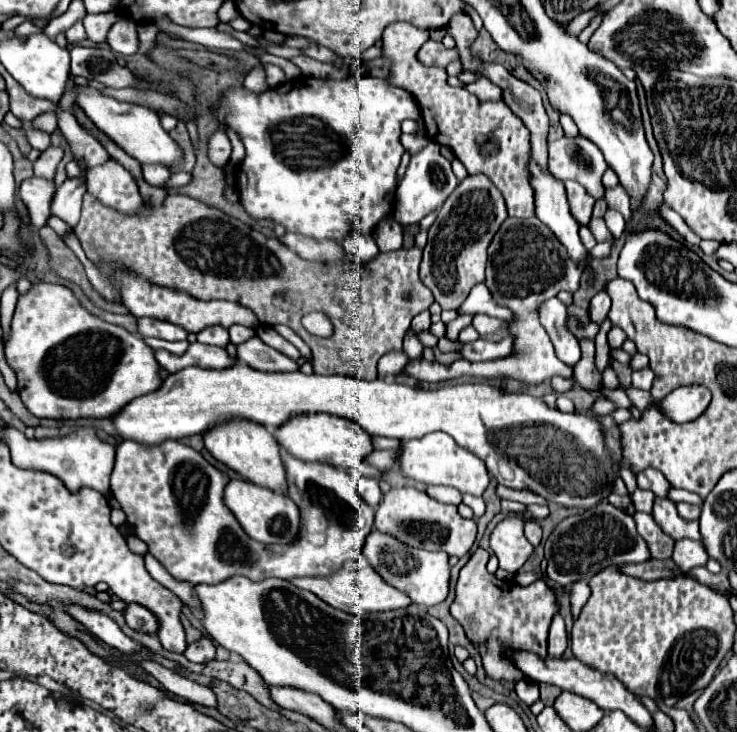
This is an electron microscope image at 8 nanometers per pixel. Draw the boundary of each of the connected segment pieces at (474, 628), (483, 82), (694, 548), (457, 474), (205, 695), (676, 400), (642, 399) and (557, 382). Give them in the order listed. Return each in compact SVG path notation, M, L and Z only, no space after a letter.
M479 548L459 572L455 600L451 604L453 618L463 626L465 636L473 644L491 644L503 652L527 650L539 658L547 658L547 630L557 612L555 594L543 580L535 580L529 586L499 580L495 574L487 572L483 554L487 554L487 550Z
M481 78L473 84L465 86L471 94L475 94L479 100L501 100L501 88L497 84L493 84L487 78Z
M685 538L685 540L679 540L679 542L675 544L673 560L675 560L675 564L677 564L683 572L689 572L689 570L695 568L695 566L705 566L707 558L709 558L709 556L707 556L705 548L703 548L699 542L695 542L695 540Z
M431 432L425 434L423 438L401 440L397 448L397 466L399 466L399 474L405 478L423 482L427 486L431 484L451 486L457 488L461 494L481 496L489 484L489 472L485 464L465 448L457 446L455 440L443 432Z
M145 660L143 662L143 668L151 676L155 676L161 682L161 686L165 690L169 690L171 694L175 694L175 696L179 696L183 700L189 700L193 704L217 706L215 704L215 694L207 686L201 686L201 684L197 684L197 682L193 682L193 680L189 680L189 678L177 674L177 672L171 672L171 670L163 668L161 664L157 664L153 660Z
M681 386L675 388L665 400L659 404L675 422L695 420L707 408L711 400L711 392L703 386Z
M627 386L627 388L625 388L625 394L629 396L631 404L633 404L633 406L637 406L639 410L643 410L643 408L649 404L649 400L651 400L649 392L639 390L639 388L635 388L635 386Z
M553 376L551 378L551 386L553 386L553 390L557 392L557 394L563 394L563 392L569 392L571 388L573 388L573 380L569 380L569 378L561 378L561 376Z

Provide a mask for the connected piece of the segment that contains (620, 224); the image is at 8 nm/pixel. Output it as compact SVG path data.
M608 208L604 215L604 220L609 231L615 236L615 239L619 239L627 228L627 223L620 212Z

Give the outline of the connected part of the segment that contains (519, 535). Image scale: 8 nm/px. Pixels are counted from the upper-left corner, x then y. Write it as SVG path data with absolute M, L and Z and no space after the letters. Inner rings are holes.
M509 516L491 532L491 550L499 558L499 568L515 574L531 556L533 546L523 534L523 518Z

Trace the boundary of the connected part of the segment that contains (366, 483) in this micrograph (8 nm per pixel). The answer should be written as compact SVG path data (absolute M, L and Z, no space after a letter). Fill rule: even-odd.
M359 478L359 494L361 498L369 504L369 506L377 506L381 500L381 490L379 490L379 482L375 478Z

